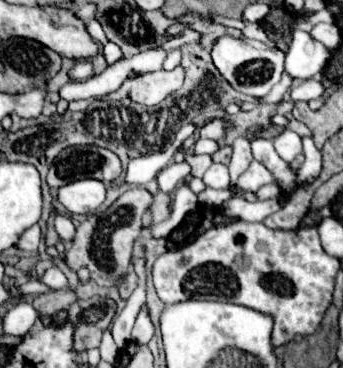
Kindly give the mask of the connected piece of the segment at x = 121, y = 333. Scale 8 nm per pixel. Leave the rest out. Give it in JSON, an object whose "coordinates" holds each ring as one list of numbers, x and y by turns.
{"coordinates":[[138,258,134,262,134,270,138,274,138,286,132,292,132,296,128,298,124,310,114,318,112,328,110,328,110,332,114,336,114,342,118,344,118,348,124,348,124,344,130,342,130,332,132,332,136,314,138,314,142,302,146,300,146,258]]}

